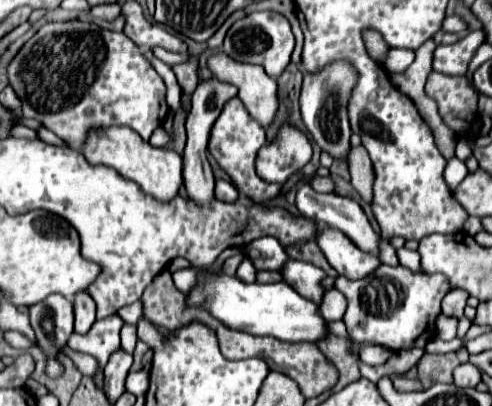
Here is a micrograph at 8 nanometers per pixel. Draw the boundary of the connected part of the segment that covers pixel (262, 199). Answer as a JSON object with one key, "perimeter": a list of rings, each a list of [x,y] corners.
{"perimeter":[[[234,97],[230,99],[220,117],[216,119],[212,131],[210,131],[210,141],[208,141],[208,153],[218,161],[218,165],[230,175],[232,183],[236,185],[238,193],[250,197],[252,201],[256,203],[266,203],[270,199],[276,199],[278,195],[282,195],[282,185],[276,185],[276,183],[266,183],[262,181],[258,175],[256,175],[256,169],[254,169],[254,161],[256,161],[256,153],[258,149],[266,143],[266,131],[264,127],[254,121],[250,117],[250,113],[246,111],[244,103]]]}

